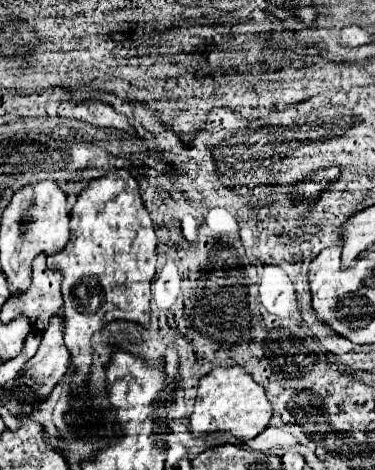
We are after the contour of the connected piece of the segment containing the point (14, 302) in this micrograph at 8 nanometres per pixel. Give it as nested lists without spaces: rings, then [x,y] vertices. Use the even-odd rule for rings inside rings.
[[[38,256],[32,266],[32,286],[30,292],[22,296],[12,296],[2,308],[2,322],[8,324],[18,316],[26,316],[36,334],[42,334],[48,328],[50,318],[60,316],[62,312],[62,294],[60,294],[62,276],[60,272],[48,270],[46,256]]]

